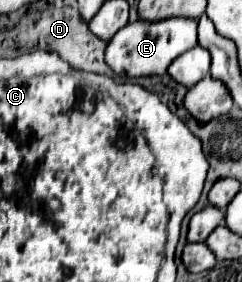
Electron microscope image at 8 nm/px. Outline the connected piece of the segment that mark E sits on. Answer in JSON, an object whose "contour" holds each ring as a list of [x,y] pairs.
{"contour":[[[170,17],[162,21],[134,21],[122,27],[108,43],[106,49],[106,63],[114,69],[114,73],[126,73],[128,77],[142,77],[142,75],[164,75],[170,63],[198,45],[198,21],[186,17]]]}

